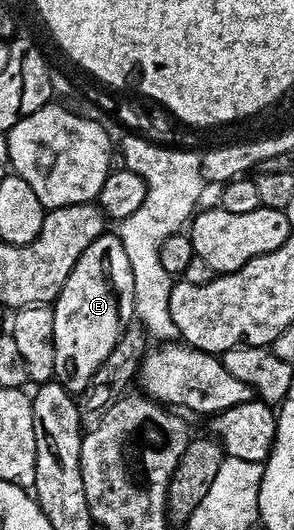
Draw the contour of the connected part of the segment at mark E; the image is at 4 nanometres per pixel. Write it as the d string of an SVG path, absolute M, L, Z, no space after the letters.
M119 234L100 235L78 257L66 285L52 307L54 313L54 379L67 391L87 390L100 366L118 345L124 328L134 319L134 273Z

